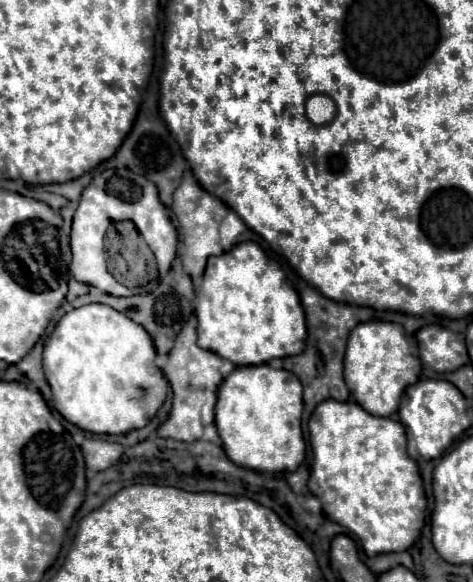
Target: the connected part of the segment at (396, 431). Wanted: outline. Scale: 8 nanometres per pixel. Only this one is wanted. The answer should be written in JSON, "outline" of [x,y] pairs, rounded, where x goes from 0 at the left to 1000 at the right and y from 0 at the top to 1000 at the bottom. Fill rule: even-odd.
{"outline":[[[681,689],[651,723],[651,744],[664,775],[651,837],[677,857],[698,854],[685,881],[740,909],[778,957],[867,943],[896,905],[905,861],[884,799],[858,778],[854,730],[782,713],[748,689]]]}

